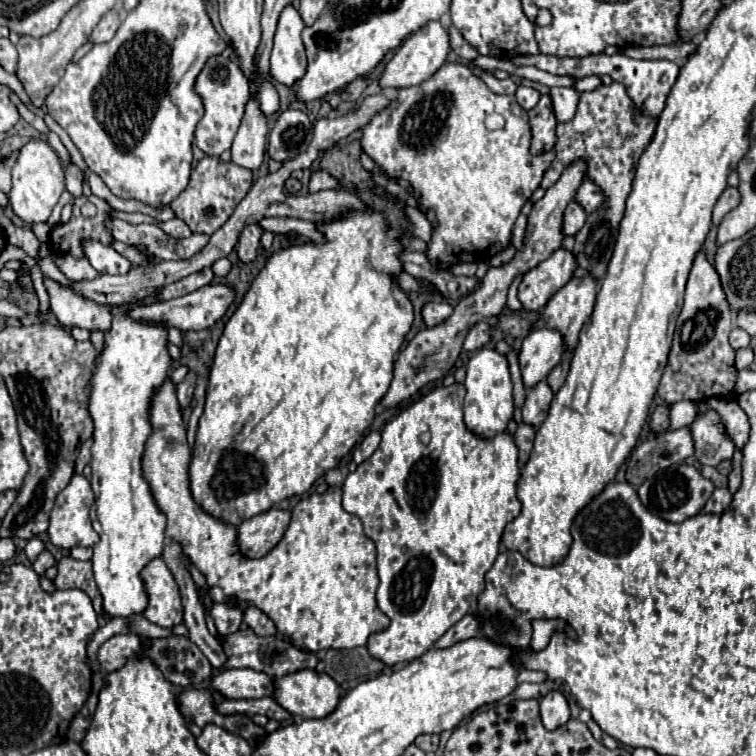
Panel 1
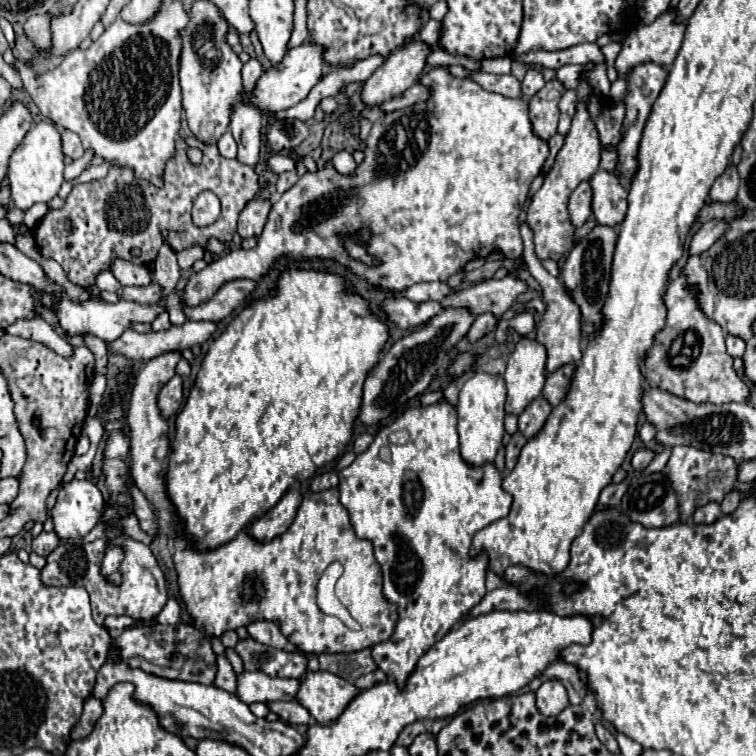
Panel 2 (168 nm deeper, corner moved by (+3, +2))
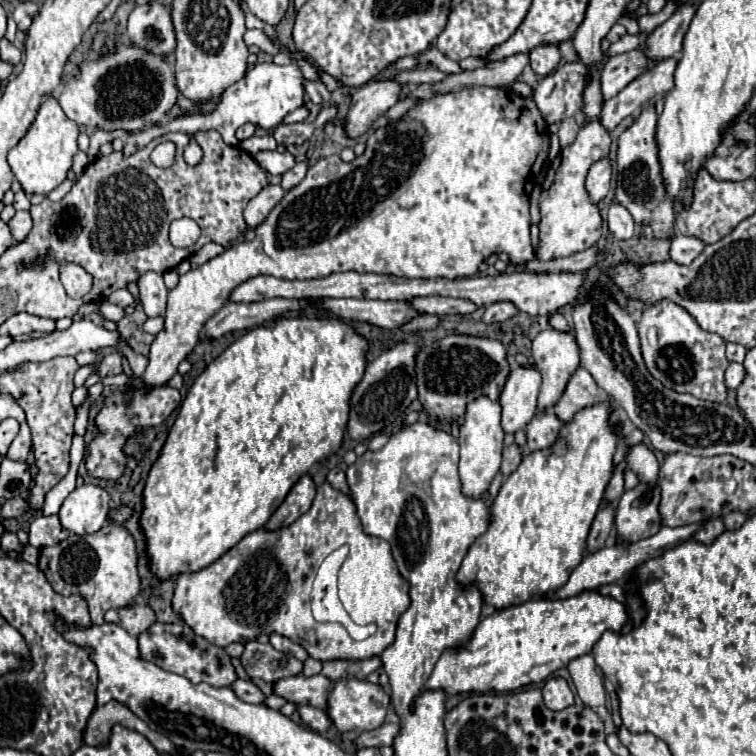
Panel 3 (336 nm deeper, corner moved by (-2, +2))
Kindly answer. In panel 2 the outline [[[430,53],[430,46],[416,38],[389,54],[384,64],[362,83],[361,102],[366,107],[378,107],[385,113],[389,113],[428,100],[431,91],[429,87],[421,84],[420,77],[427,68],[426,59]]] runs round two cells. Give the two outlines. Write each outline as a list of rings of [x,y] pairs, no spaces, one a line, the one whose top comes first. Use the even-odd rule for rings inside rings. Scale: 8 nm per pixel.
[[[416,38],[389,54],[384,64],[362,83],[361,102],[366,107],[378,107],[405,92],[420,81],[430,53],[430,46]]]
[[[417,81],[416,84],[407,88],[407,90],[399,94],[399,96],[378,105],[378,108],[382,109],[385,113],[399,111],[402,108],[407,108],[408,106],[413,106],[413,104],[428,100],[430,93],[429,87],[421,84],[421,81]]]

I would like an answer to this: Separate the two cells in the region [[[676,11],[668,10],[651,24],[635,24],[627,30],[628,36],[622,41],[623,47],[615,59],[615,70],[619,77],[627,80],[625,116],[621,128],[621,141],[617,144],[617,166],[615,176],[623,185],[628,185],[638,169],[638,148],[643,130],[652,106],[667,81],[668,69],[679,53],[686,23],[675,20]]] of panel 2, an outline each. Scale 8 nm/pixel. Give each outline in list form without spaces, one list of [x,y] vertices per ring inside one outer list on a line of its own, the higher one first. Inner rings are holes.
[[[668,10],[662,16],[658,16],[651,24],[635,24],[627,30],[628,36],[626,40],[622,41],[623,47],[614,63],[619,77],[626,79],[626,76],[638,64],[645,64],[645,62],[654,62],[666,70],[670,69],[681,48],[686,26],[686,23],[677,22],[675,17],[676,11]]]
[[[645,62],[638,64],[633,71],[626,76],[628,91],[625,98],[625,116],[621,128],[621,141],[617,144],[617,166],[615,176],[623,185],[628,185],[634,178],[634,173],[638,169],[638,148],[642,138],[643,130],[652,106],[661,93],[661,89],[667,81],[668,71],[666,68],[655,64],[654,62]]]

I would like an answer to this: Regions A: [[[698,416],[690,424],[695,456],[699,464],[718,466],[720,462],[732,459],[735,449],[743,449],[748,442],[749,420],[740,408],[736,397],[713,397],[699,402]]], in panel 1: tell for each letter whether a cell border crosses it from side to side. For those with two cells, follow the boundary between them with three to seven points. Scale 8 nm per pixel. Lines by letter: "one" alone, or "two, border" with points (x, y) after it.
A: two, border (699, 413), (712, 408), (721, 418), (721, 422), (735, 448)

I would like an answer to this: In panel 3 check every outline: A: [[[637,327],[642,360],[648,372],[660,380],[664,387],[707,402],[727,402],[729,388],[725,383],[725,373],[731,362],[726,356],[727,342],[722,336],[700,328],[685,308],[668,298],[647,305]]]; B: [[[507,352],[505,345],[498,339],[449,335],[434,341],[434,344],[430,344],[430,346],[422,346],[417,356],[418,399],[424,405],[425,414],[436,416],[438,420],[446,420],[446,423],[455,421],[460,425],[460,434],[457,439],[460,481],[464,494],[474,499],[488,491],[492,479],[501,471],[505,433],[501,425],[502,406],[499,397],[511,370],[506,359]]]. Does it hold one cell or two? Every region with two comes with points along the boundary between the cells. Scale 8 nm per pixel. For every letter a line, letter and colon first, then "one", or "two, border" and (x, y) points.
A: one
B: two, border (498, 401), (486, 396), (476, 396), (465, 406), (460, 426)

